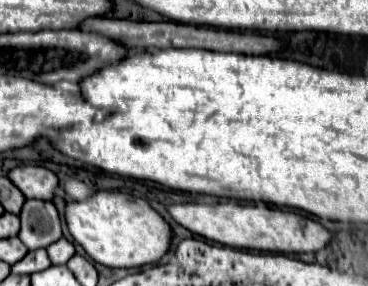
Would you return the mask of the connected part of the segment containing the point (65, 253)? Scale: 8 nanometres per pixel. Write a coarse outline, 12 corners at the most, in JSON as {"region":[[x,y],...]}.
{"region":[[65,238],[47,248],[53,266],[67,264],[75,248]]}

